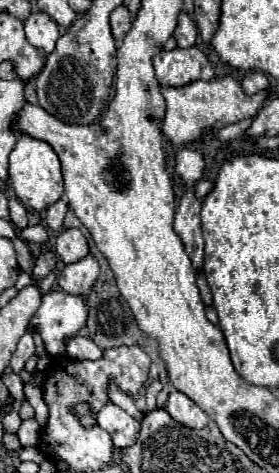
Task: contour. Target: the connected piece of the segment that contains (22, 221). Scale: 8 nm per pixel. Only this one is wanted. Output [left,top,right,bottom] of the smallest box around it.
[9,197,27,229]

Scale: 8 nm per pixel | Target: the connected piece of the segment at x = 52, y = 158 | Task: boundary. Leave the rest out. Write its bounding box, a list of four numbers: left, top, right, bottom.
[9,135,63,211]

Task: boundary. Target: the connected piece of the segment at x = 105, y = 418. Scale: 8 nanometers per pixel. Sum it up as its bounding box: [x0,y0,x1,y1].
[97,403,139,449]

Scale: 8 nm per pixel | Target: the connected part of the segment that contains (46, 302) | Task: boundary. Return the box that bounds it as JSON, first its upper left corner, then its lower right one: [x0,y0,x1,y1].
[29,291,87,357]

